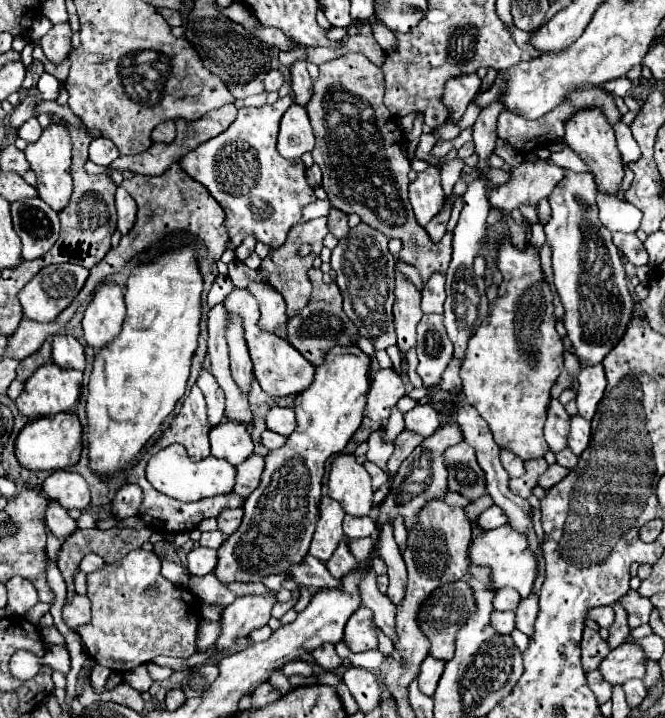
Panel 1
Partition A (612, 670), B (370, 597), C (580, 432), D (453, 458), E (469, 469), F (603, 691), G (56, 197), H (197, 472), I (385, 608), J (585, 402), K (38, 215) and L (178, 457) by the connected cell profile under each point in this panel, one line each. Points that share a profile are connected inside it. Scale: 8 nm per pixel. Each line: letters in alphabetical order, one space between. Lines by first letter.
A
B I
C
D E
F
G
H L
J
K

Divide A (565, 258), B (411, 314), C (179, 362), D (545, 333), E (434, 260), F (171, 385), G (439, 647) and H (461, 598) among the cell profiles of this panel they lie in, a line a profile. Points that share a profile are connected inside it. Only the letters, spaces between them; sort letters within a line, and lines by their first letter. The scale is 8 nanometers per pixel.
A
B
C F
D
E
G H

